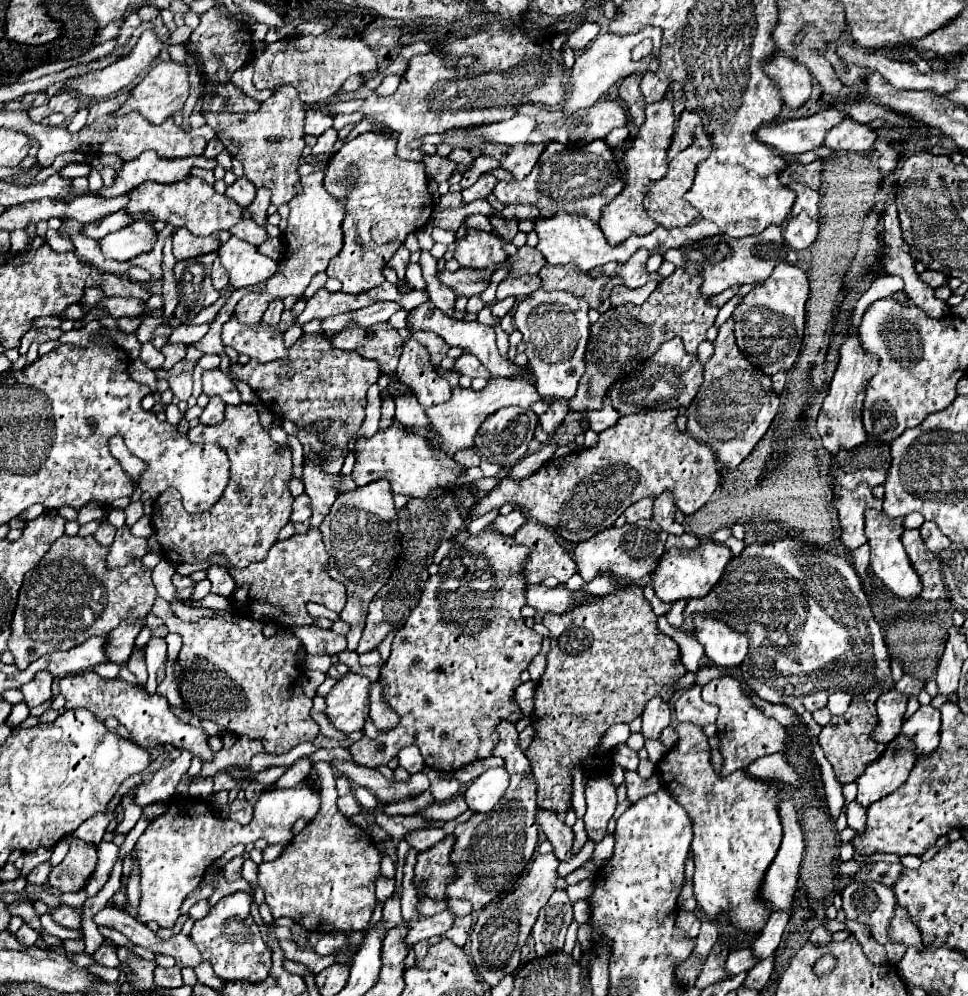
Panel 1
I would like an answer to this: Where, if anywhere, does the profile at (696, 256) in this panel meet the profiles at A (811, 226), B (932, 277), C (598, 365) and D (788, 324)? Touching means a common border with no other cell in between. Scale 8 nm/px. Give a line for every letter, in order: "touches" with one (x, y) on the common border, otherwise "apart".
A: touches (784, 238)
B: apart
C: touches (700, 277)
D: touches (773, 269)

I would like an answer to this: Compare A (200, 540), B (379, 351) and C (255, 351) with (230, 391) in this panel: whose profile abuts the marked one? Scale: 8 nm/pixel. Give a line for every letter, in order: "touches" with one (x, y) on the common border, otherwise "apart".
A: touches (234, 405)
B: apart
C: apart

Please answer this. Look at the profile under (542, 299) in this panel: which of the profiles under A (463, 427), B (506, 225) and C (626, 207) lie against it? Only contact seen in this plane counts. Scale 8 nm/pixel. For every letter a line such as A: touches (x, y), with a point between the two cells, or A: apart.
A: touches (537, 390)
B: apart
C: apart

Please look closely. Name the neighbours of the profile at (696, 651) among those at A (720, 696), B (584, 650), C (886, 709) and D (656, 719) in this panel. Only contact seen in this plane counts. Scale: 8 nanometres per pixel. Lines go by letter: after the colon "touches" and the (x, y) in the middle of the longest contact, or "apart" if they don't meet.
A: apart
B: touches (673, 640)
C: apart
D: apart

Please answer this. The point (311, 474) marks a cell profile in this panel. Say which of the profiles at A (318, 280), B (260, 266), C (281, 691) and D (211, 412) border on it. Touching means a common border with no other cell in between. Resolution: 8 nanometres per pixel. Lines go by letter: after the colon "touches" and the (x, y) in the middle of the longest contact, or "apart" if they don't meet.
A: apart
B: apart
C: apart
D: apart

